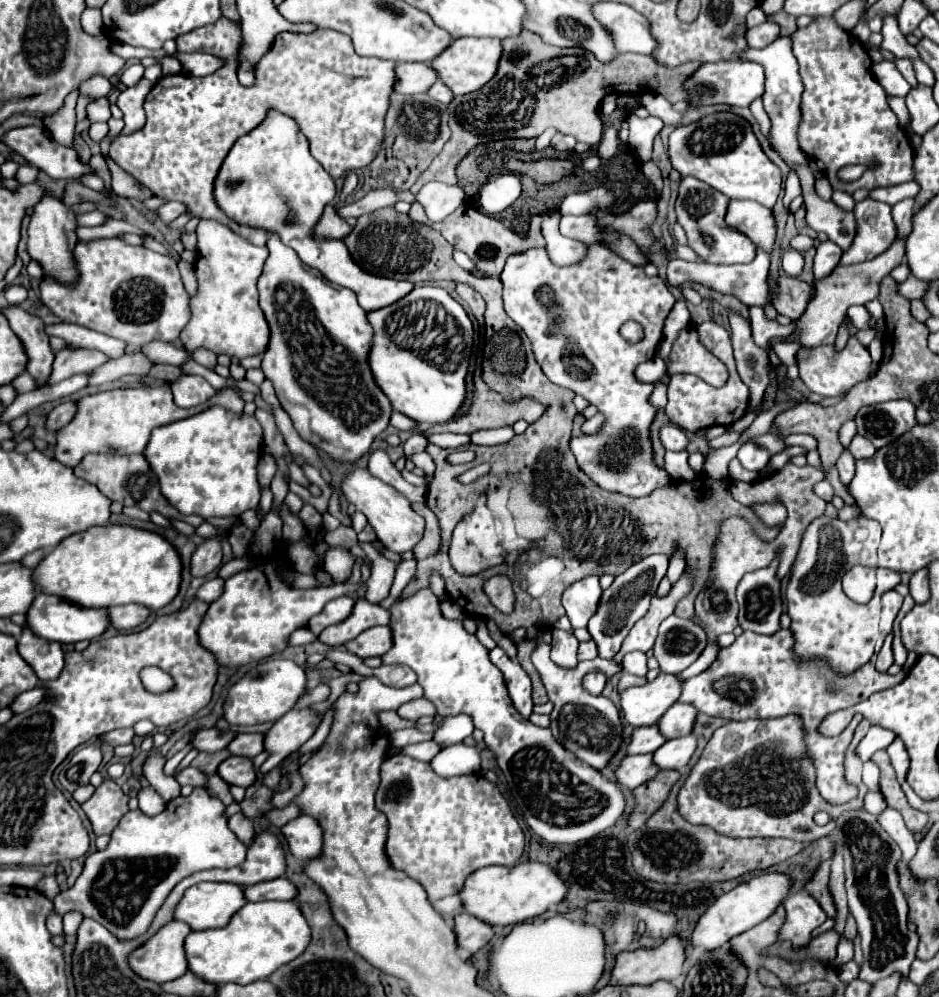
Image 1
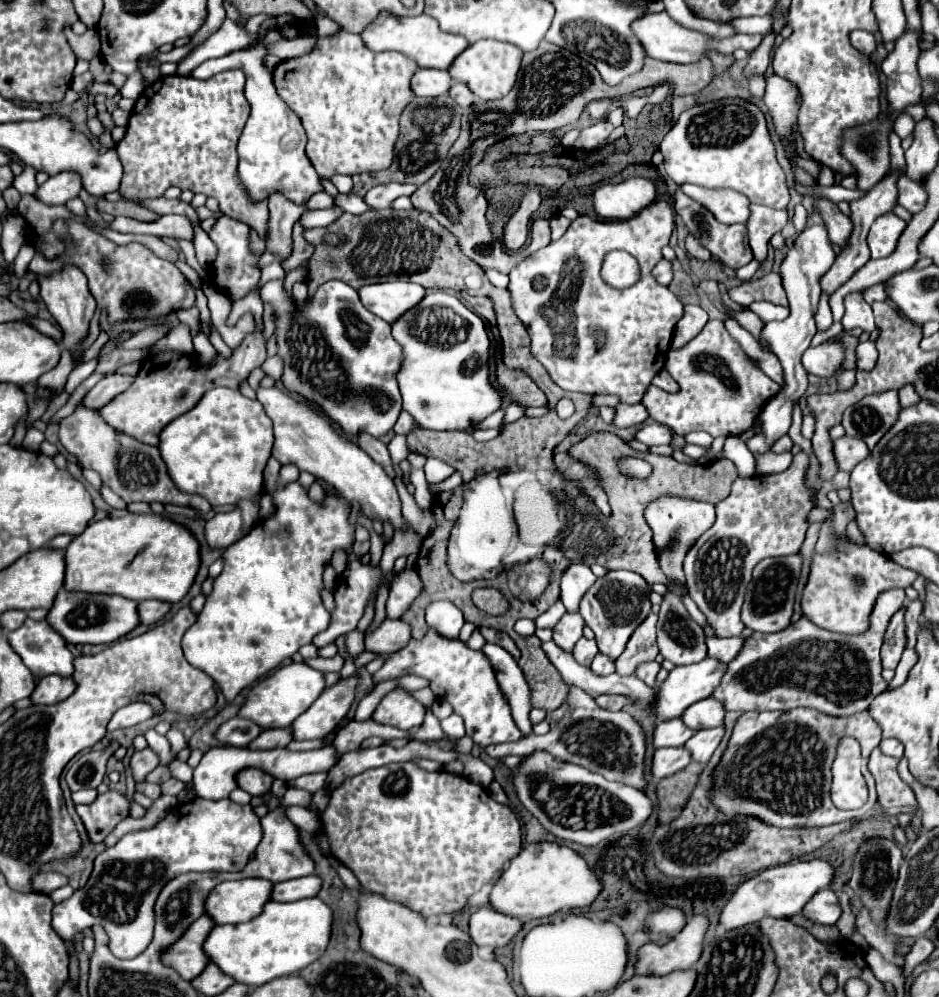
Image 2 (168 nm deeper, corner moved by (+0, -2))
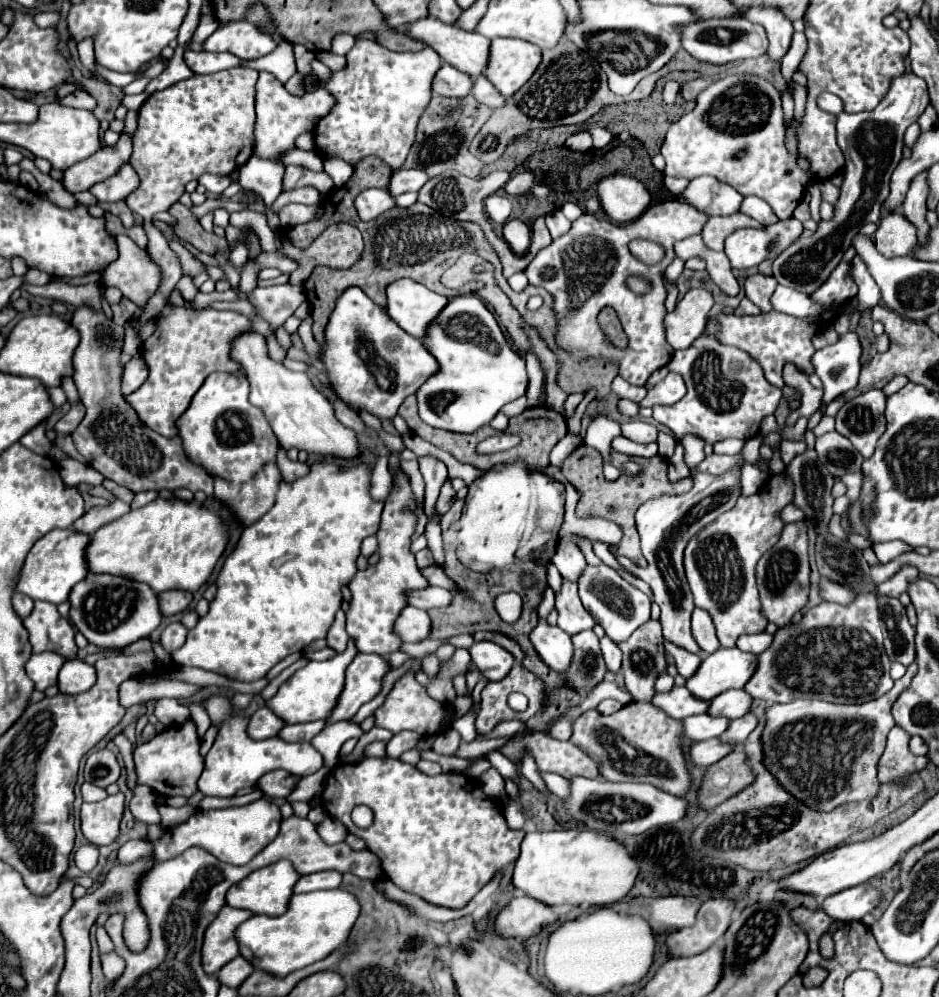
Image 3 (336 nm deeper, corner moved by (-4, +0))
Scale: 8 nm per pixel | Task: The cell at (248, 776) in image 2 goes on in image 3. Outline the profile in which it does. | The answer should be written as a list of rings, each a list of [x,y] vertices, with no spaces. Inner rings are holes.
[[[271,771],[257,781],[257,787],[271,799],[285,799],[297,781],[299,779],[287,771]]]

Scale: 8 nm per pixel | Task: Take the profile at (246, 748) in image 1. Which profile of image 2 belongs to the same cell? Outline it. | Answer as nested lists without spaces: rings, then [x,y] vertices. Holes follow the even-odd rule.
[[[289,727],[285,729],[265,729],[249,747],[251,749],[275,749],[275,747],[287,747],[293,739],[293,731]]]

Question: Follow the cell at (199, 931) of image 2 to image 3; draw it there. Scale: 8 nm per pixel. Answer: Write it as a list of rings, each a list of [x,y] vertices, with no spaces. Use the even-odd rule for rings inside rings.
[[[223,907],[213,923],[207,927],[201,945],[201,963],[207,975],[215,975],[227,961],[239,955],[239,947],[235,941],[235,925],[249,919],[251,913],[243,913],[243,909]]]

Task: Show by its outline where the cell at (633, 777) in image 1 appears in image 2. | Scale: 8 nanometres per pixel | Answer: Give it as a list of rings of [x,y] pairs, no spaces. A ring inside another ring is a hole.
[[[663,747],[655,751],[655,759],[653,759],[653,775],[657,779],[669,777],[677,771],[681,771],[683,767],[687,767],[691,763],[691,753],[685,747]]]

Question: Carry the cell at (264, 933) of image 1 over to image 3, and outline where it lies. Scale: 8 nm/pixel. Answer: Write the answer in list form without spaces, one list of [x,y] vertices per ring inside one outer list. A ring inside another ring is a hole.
[[[343,889],[293,895],[283,915],[251,917],[235,929],[239,955],[245,957],[255,969],[267,971],[275,977],[285,977],[291,971],[303,969],[337,951],[347,939],[347,933],[351,931],[357,915],[357,899]]]

